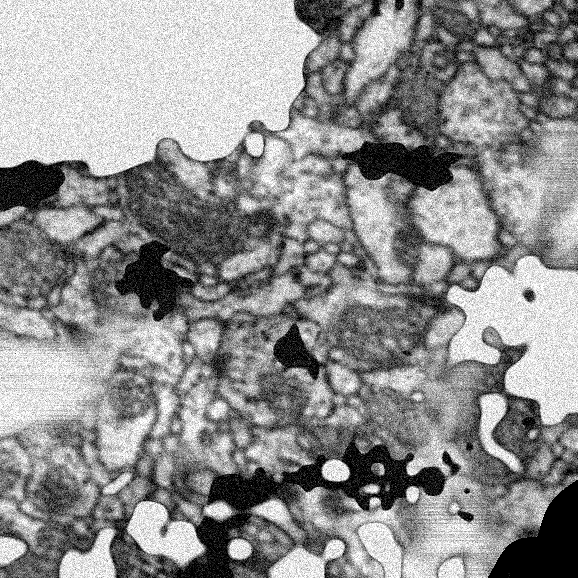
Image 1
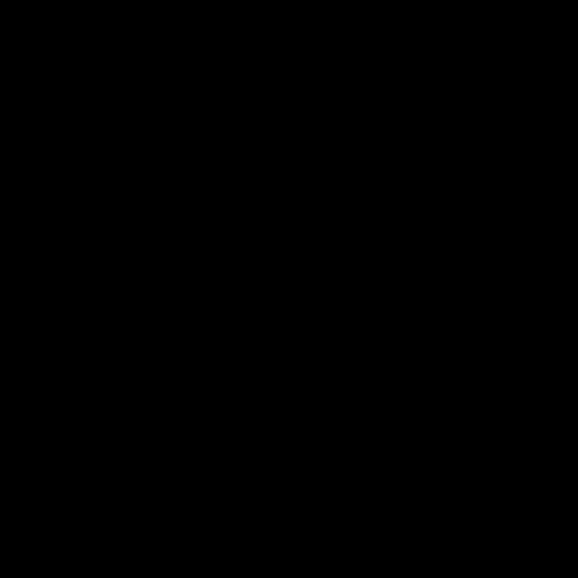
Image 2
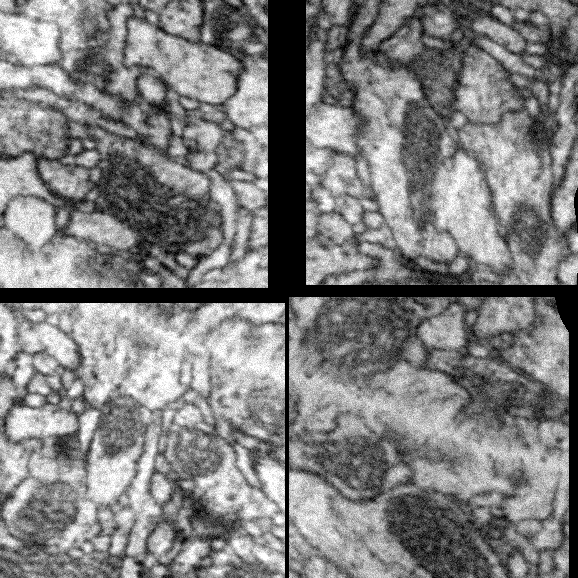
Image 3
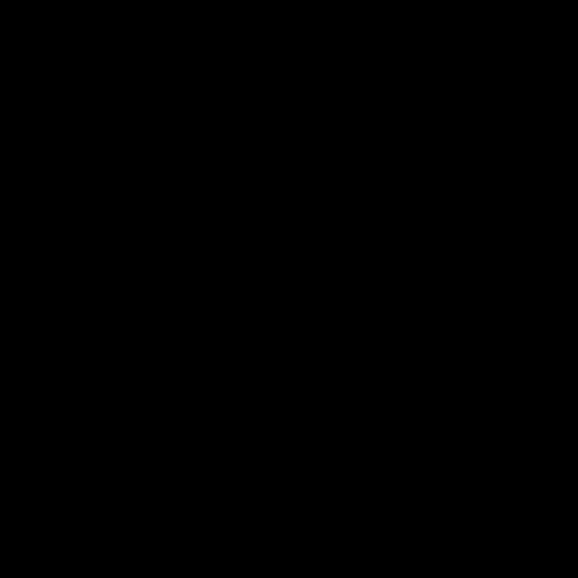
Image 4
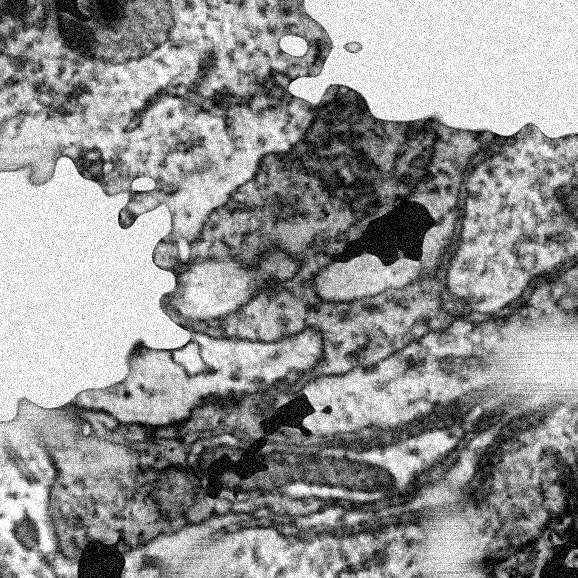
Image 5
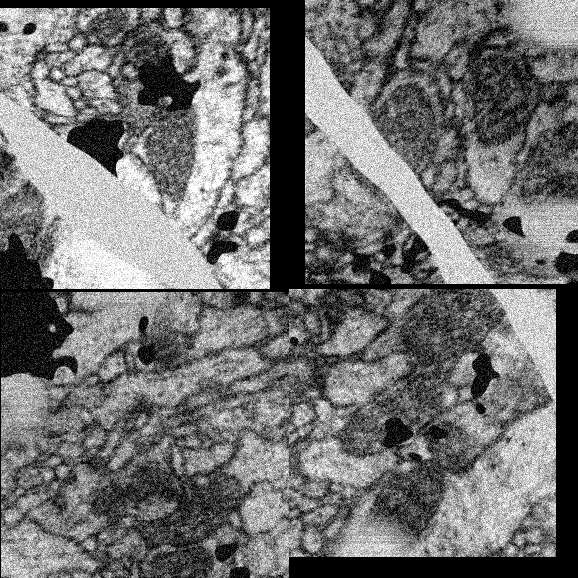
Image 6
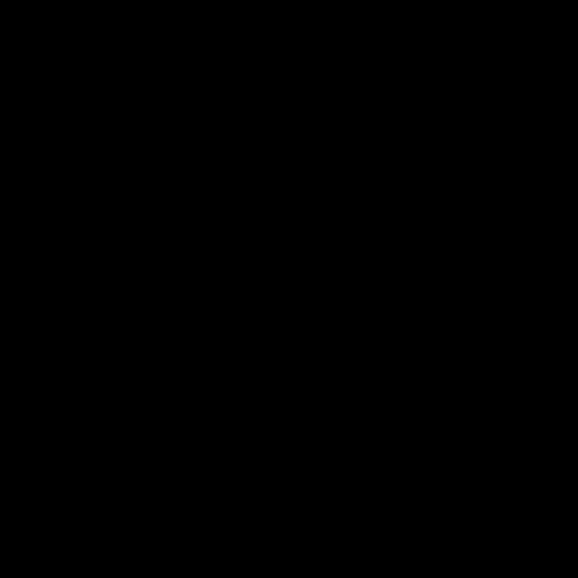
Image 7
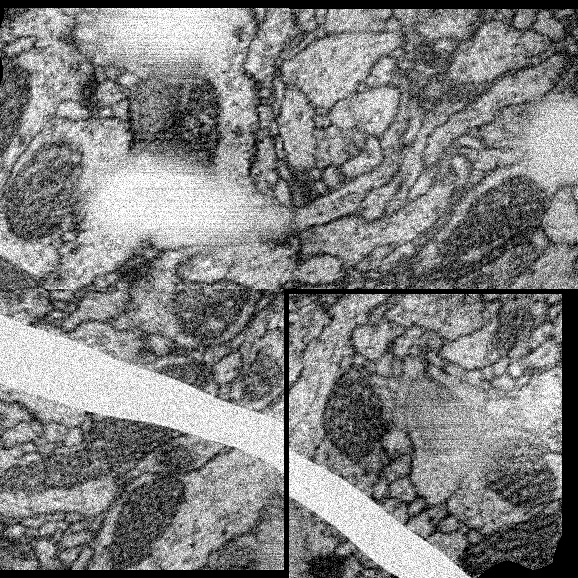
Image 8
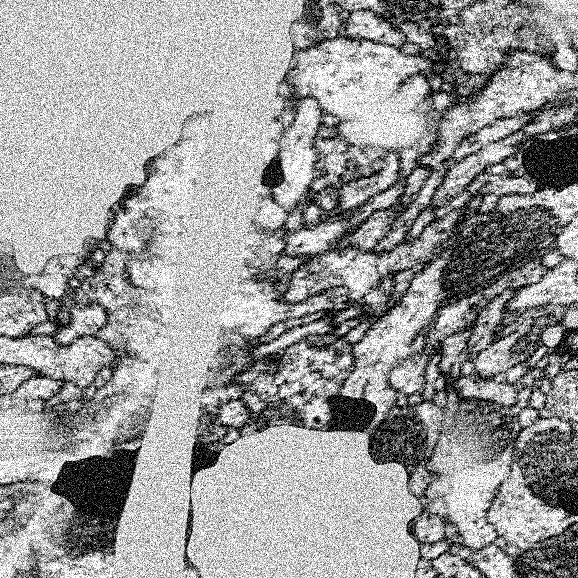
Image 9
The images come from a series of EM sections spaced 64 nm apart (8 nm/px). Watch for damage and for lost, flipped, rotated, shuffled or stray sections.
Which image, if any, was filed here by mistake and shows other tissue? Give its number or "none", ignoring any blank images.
5

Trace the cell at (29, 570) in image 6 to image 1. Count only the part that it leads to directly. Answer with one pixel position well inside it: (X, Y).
(265, 298)

